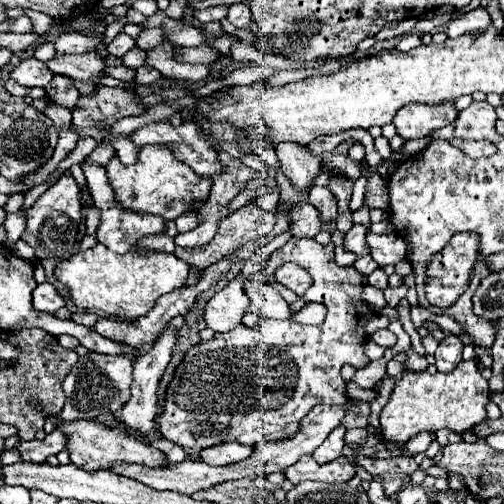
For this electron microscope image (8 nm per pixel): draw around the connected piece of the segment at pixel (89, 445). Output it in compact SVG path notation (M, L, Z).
M75 419L75 421L57 421L57 429L61 429L67 437L67 445L65 449L69 451L71 455L71 463L75 463L77 467L85 469L85 471L101 471L101 469L109 469L113 463L119 463L119 461L127 461L127 463L143 463L147 467L161 467L161 465L167 465L165 461L165 455L151 447L151 445L145 445L129 435L121 435L119 431L109 431L109 427L101 427L99 423L95 421L87 421L87 419Z

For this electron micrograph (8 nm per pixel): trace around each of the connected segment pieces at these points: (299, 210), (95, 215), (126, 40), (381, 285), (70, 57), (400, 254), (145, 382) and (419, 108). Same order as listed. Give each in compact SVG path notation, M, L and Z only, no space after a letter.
M297 203L289 211L291 223L289 223L289 233L293 237L315 237L321 231L321 217L319 211L311 203Z
M91 207L85 215L85 225L87 225L87 235L95 235L97 227L99 227L99 219L101 219L101 211L97 207Z
M121 32L109 43L108 53L122 58L135 45L136 40L124 32Z
M375 269L369 277L367 277L367 285L377 287L377 289L385 289L387 287L387 275L381 269Z
M95 51L87 53L55 53L53 59L45 63L53 75L65 75L75 81L95 81L105 69L103 59Z
M369 231L367 235L367 245L371 249L371 257L379 263L379 267L385 267L385 265L395 265L397 261L405 259L405 251L407 251L407 245L405 241L395 235L395 233L389 233L389 235L375 235Z
M163 331L163 335L153 343L151 351L143 353L137 357L133 363L133 385L131 385L131 401L117 413L119 423L125 423L125 429L139 433L139 435L149 435L155 429L155 417L157 417L157 387L159 381L169 365L171 359L171 349L175 345L175 331Z
M411 103L397 111L393 125L397 129L397 135L401 135L403 141L411 141L411 139L421 139L433 133L435 129L449 125L455 117L457 111L453 103L445 103L445 105Z

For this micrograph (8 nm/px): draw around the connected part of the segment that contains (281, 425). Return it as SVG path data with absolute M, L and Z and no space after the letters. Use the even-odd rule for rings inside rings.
M289 239L281 249L269 255L263 273L267 281L279 291L279 295L289 303L291 311L301 311L307 303L323 303L327 307L327 317L317 327L305 327L293 319L273 321L263 319L257 329L249 327L235 327L229 333L215 335L207 343L199 343L191 347L177 367L173 381L167 389L165 411L157 417L159 431L165 439L181 445L187 451L201 451L205 447L213 447L219 443L237 441L241 445L259 445L265 441L281 441L297 433L301 419L319 403L327 405L345 405L345 381L341 377L341 367L345 363L361 369L369 363L363 349L367 343L367 321L375 315L371 307L367 307L361 299L361 291L365 287L363 275L359 275L353 267L337 267L333 259L333 243L319 245L315 239ZM283 263L297 263L309 271L313 277L313 287L305 291L305 295L295 295L287 287L279 285L273 277L275 269Z

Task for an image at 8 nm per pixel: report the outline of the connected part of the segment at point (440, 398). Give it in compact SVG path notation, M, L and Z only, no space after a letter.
M473 359L461 361L451 373L437 373L437 375L429 375L427 371L409 373L395 381L391 397L379 415L381 433L387 441L395 443L407 443L413 435L421 431L435 433L443 427L455 433L463 433L487 417L485 413L487 403L489 403L489 387L487 381L481 377L477 361Z

